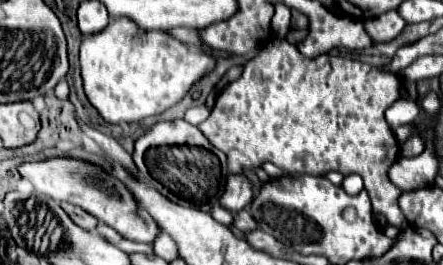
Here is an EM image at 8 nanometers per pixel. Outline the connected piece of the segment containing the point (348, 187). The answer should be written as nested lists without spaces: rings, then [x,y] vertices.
[[[348,175],[348,177],[344,179],[342,187],[344,187],[344,191],[348,191],[350,195],[356,195],[356,193],[360,193],[360,191],[364,189],[364,183],[362,183],[362,179],[360,179],[358,175]]]

